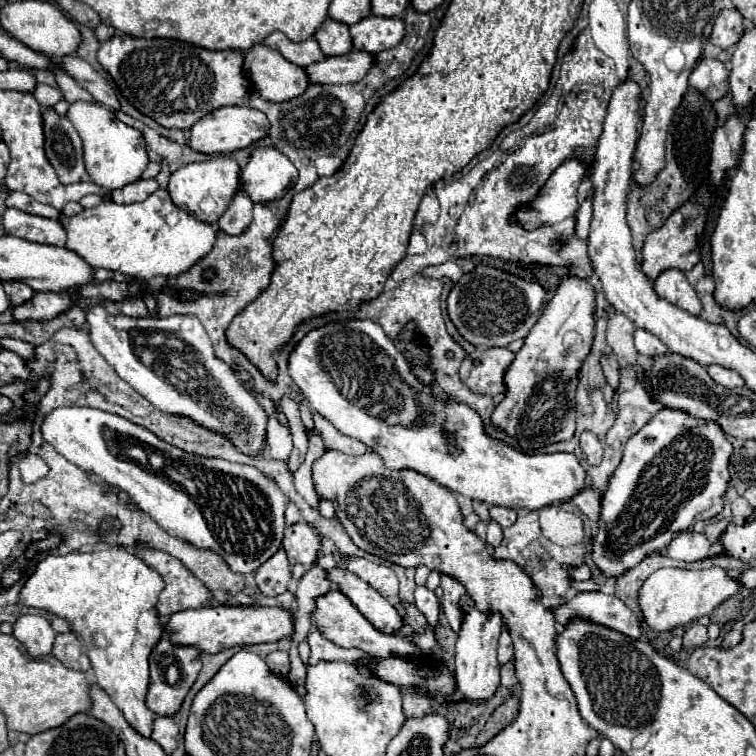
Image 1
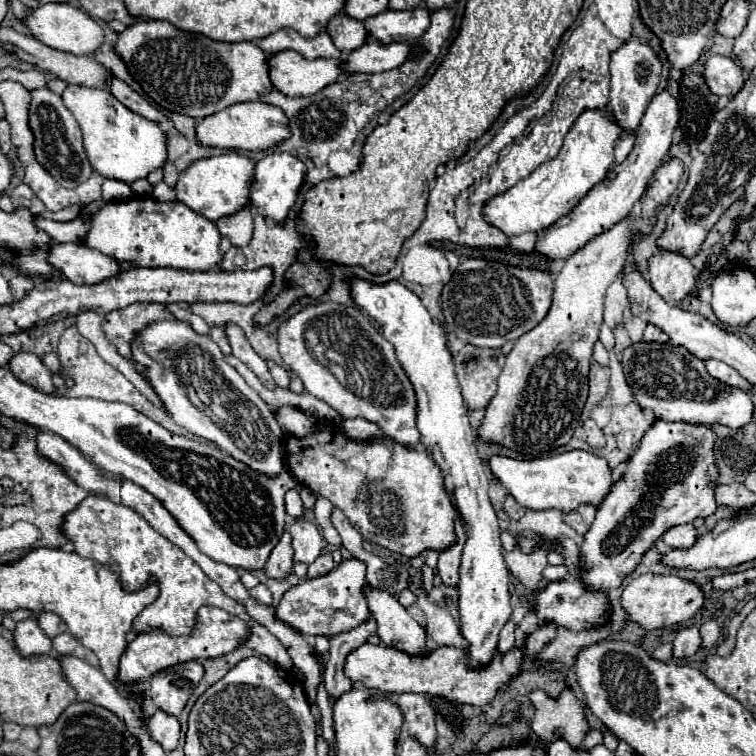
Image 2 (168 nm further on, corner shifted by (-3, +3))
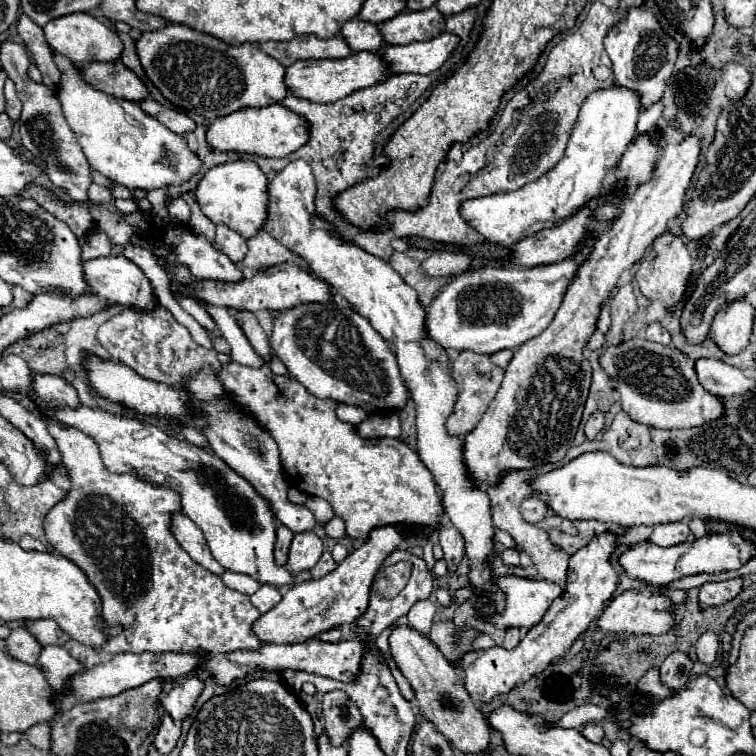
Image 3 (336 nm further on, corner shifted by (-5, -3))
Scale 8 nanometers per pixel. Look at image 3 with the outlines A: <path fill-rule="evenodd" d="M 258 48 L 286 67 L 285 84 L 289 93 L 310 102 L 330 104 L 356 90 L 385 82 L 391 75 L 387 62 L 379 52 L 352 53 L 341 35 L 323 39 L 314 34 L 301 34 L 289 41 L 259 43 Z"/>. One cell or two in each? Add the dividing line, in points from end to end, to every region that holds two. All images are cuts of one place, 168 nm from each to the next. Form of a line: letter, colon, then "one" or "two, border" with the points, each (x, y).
A: two, border (352, 53), (341, 58), (297, 59), (286, 67)

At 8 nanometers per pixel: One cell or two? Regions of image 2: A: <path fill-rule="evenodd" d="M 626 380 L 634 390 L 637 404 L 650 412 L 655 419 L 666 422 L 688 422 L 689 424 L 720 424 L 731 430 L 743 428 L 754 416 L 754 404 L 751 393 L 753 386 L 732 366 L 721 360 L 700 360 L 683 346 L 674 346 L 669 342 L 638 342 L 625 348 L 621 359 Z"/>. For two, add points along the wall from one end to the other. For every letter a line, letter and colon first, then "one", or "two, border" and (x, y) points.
A: two, border (705, 360), (705, 370), (711, 376), (728, 385), (751, 390)

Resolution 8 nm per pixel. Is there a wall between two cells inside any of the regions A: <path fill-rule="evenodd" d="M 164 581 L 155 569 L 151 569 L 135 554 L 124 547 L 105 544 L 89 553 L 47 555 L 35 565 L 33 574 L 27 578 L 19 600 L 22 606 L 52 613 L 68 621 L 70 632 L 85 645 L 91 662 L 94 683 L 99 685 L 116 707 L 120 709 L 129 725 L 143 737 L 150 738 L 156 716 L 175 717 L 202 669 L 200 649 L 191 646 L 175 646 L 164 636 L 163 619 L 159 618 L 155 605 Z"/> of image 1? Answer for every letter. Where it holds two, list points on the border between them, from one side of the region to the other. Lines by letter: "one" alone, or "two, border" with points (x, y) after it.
A: two, border (163, 635), (148, 656), (149, 680), (145, 703), (155, 716)

